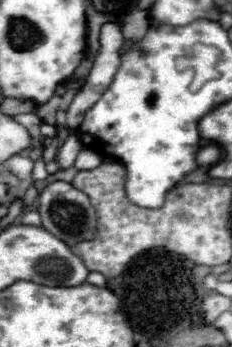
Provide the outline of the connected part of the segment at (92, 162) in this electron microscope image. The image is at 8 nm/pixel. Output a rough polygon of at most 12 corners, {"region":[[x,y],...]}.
{"region":[[83,148],[75,160],[77,170],[97,168],[103,158]]}

